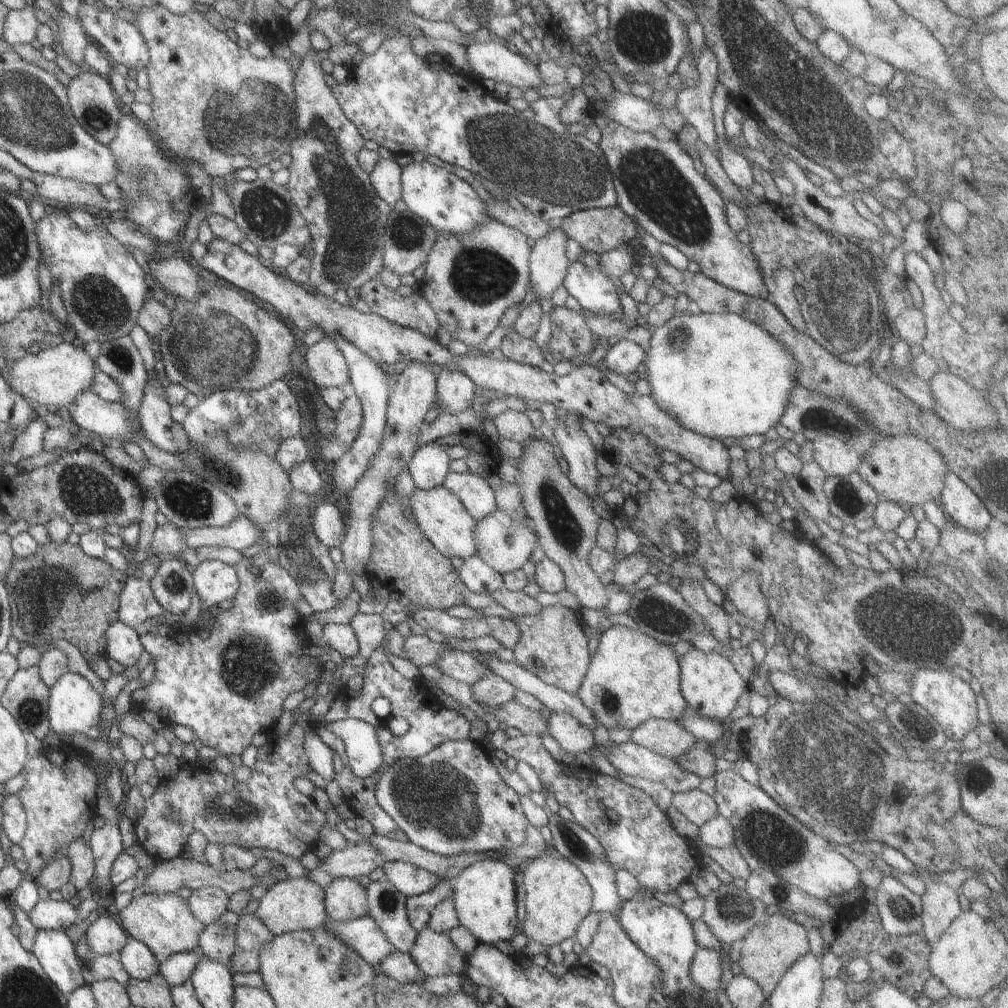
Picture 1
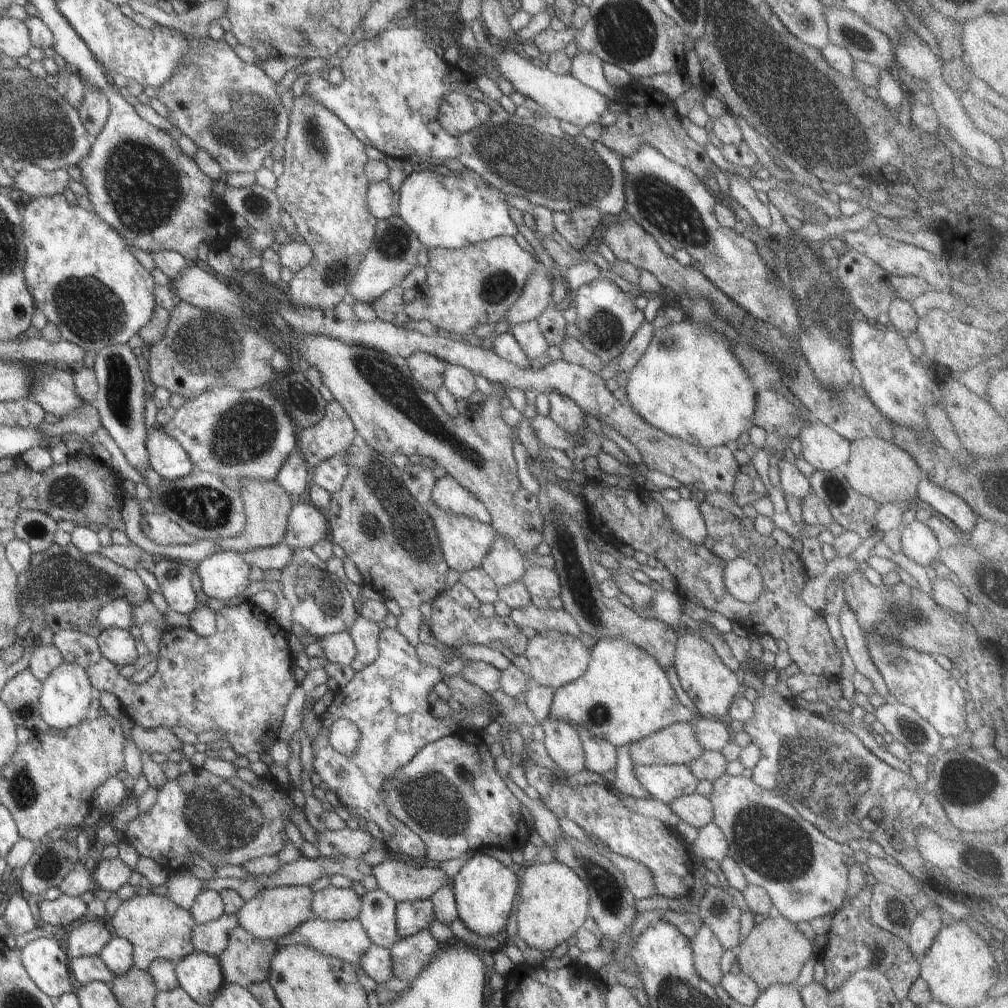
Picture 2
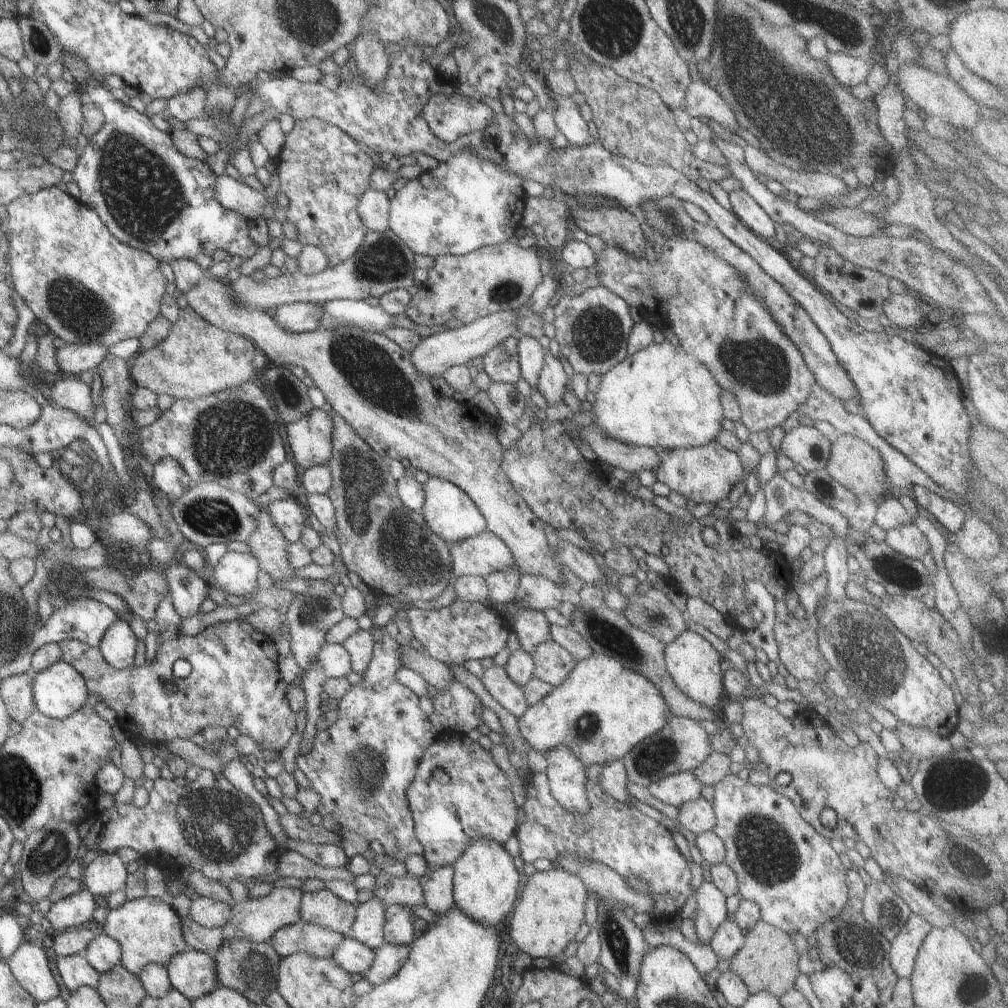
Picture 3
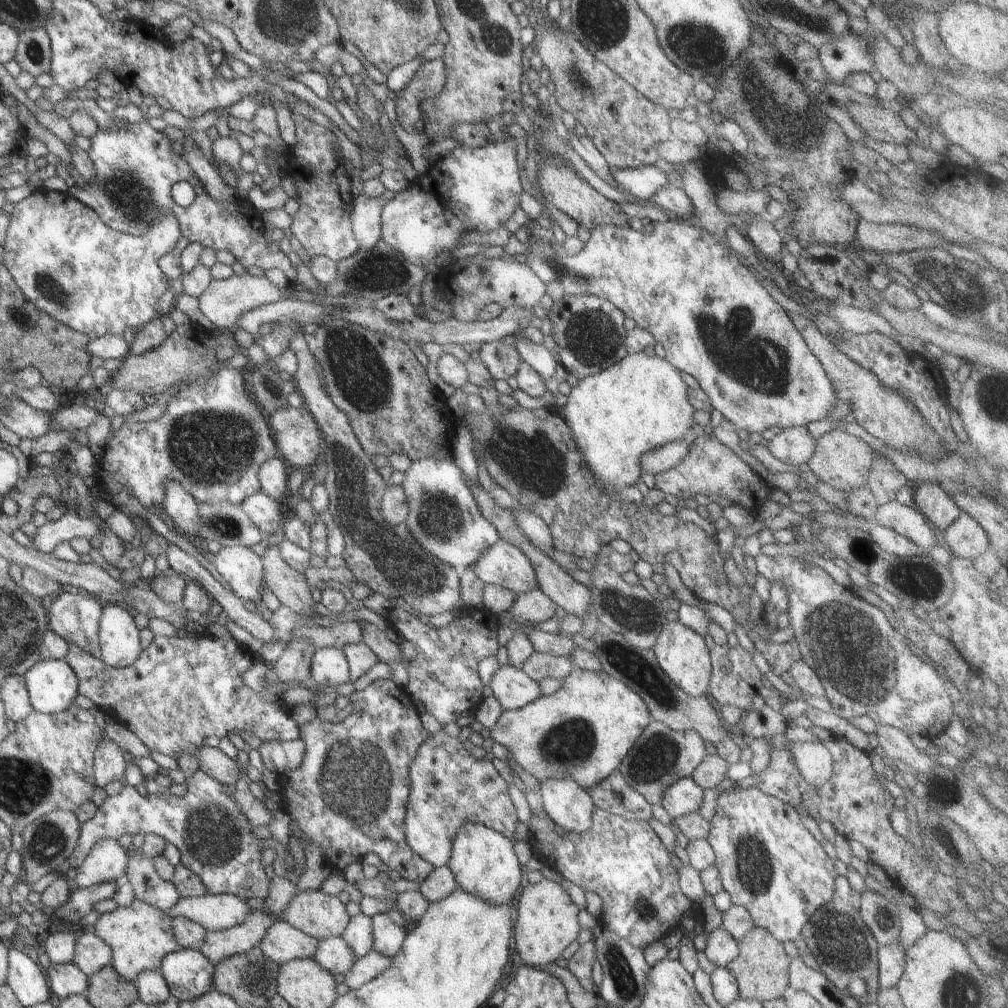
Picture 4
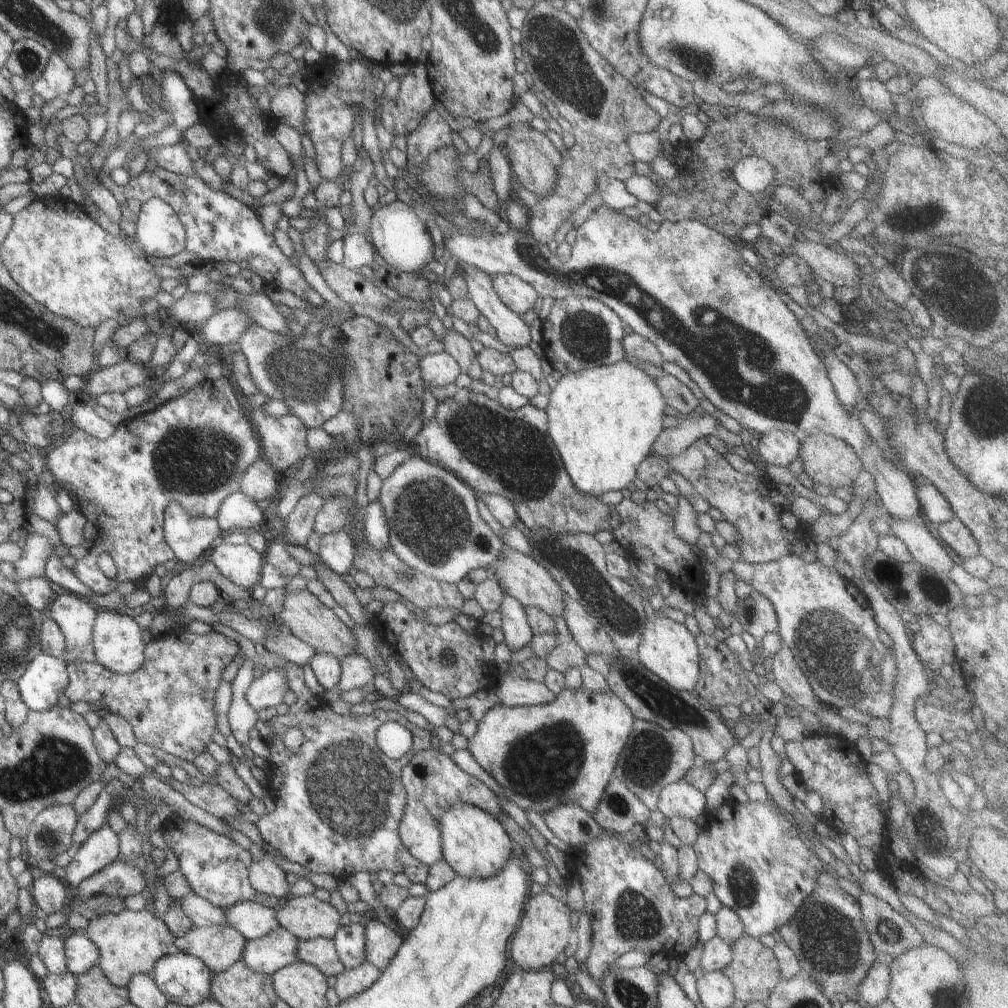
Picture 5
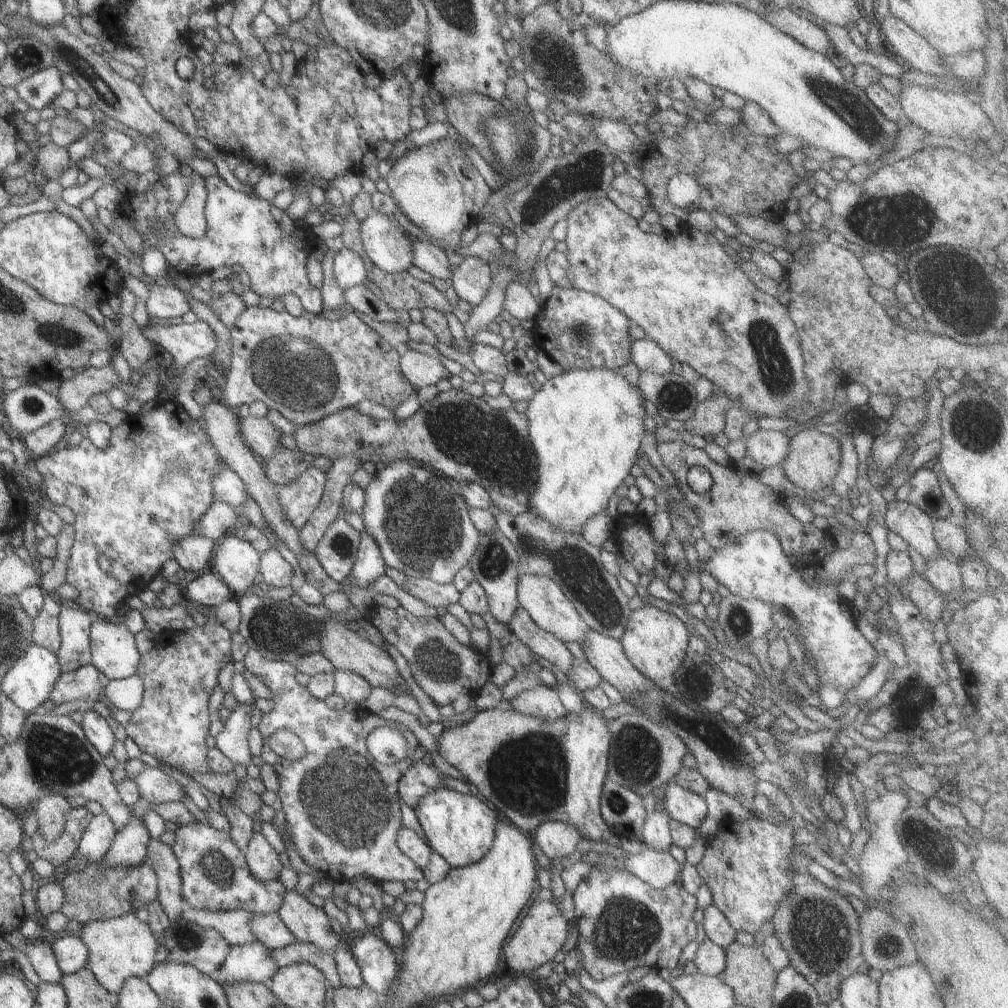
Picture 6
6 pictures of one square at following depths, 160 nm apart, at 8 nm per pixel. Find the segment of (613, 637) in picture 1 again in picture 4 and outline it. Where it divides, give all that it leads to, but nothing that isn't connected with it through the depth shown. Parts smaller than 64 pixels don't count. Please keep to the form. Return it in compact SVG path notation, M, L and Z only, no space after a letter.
M574 668L552 694L540 695L516 710L502 710L493 726L489 727L489 738L507 750L517 770L522 769L539 784L543 780L559 780L567 776L567 780L573 780L579 788L589 792L593 784L599 783L617 769L623 756L627 755L627 750L635 743L635 738L651 720L643 700L625 684L611 679L602 671L587 672Z

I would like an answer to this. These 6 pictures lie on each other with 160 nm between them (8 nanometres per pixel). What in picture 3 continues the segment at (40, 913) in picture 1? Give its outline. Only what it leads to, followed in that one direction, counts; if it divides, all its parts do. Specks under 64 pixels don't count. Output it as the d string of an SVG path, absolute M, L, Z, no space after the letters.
M81 889L71 896L51 903L44 917L51 926L51 932L60 932L89 921L95 907L92 894Z

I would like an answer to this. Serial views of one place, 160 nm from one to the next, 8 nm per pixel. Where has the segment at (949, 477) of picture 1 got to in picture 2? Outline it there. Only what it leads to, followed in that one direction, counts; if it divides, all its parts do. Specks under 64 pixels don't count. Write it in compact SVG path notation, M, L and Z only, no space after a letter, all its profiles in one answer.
M923 478L916 488L916 498L929 504L929 508L949 522L953 522L963 534L967 534L976 523L976 514L971 507L956 494L935 486L929 479Z

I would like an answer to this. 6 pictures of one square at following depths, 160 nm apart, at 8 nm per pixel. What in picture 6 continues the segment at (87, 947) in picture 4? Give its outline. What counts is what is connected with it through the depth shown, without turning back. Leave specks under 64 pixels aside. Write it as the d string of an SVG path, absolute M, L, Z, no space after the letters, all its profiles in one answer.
M61 936L49 944L49 948L62 975L76 972L87 960L87 948L77 936Z

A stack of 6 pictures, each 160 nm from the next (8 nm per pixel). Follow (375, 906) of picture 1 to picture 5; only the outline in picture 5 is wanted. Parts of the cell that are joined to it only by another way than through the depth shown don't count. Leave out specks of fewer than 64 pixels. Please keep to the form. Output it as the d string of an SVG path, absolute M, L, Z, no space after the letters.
M357 923L340 926L330 940L333 944L337 960L345 970L357 968L364 962L363 950L365 945L364 925Z

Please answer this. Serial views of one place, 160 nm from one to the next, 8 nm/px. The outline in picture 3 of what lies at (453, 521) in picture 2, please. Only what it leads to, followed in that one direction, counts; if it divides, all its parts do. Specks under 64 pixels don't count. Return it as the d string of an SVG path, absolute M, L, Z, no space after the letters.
M483 529L478 535L467 537L448 546L450 556L450 575L454 579L459 575L473 575L483 577L491 571L498 571L505 567L513 567L514 558L509 549Z

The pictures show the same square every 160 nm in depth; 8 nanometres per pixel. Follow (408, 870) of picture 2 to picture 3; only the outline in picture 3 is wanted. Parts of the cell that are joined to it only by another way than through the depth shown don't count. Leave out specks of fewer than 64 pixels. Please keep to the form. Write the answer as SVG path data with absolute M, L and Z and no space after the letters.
M382 870L374 876L372 892L385 905L399 905L402 907L419 906L424 903L424 896L418 878L405 874L391 877Z

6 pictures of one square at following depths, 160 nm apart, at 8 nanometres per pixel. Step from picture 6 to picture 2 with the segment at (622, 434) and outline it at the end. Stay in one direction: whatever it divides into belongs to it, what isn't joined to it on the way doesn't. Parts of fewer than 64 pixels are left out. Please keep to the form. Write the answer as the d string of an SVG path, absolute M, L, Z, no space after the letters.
M687 319L674 323L667 321L664 326L654 329L646 351L625 376L627 384L623 388L627 400L621 402L627 403L649 426L701 449L725 445L752 426L757 392L744 368L715 331Z

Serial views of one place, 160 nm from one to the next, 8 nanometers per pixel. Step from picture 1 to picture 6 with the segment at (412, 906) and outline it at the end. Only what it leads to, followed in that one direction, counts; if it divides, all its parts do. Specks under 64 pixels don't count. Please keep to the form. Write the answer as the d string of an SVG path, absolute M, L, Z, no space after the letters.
M370 929L356 935L351 954L359 966L362 983L379 996L387 994L396 978L395 952Z

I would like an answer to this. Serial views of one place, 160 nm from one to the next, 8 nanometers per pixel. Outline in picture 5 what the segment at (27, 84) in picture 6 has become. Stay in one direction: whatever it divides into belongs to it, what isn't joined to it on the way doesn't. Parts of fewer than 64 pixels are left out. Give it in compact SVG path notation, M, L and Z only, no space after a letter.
M50 54L42 74L31 83L29 91L41 96L45 102L61 94L68 94L75 86L73 72L69 72L67 64L59 60L57 54Z

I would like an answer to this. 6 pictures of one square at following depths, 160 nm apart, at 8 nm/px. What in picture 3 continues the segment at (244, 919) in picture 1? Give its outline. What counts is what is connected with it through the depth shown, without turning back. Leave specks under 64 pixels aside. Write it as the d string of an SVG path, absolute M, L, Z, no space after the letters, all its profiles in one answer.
M227 939L218 946L212 958L218 984L236 990L251 1004L261 1003L267 993L276 990L276 972L281 958L269 941L254 943L245 939Z

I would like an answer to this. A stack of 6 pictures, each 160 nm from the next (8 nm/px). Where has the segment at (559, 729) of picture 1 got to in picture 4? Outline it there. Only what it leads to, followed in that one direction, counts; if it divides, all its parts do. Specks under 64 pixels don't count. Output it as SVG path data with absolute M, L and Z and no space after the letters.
M543 780L540 783L541 806L559 828L569 834L581 833L591 826L594 807L588 792L573 780Z

